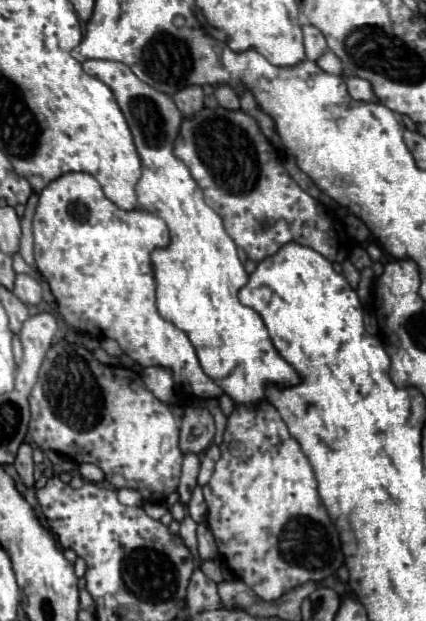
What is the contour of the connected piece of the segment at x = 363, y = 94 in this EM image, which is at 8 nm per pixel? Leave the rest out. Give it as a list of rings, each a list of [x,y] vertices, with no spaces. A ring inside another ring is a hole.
[[[348,77],[346,85],[348,85],[348,93],[350,93],[352,99],[358,99],[358,101],[376,101],[376,95],[374,95],[374,91],[372,91],[368,81],[364,81],[360,77]]]

